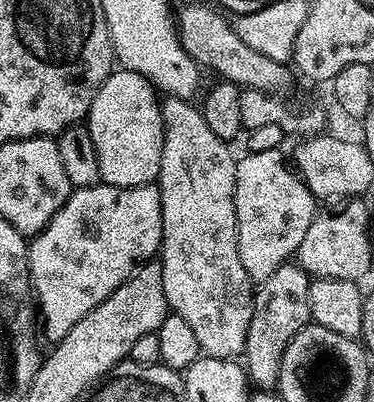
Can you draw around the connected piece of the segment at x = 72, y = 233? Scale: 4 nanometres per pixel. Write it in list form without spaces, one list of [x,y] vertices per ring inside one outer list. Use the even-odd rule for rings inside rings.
[[[99,183],[92,187],[74,189],[70,197],[52,215],[48,227],[37,233],[29,242],[26,262],[30,268],[30,283],[37,308],[40,310],[40,325],[46,328],[50,343],[56,343],[92,311],[116,287],[124,284],[134,274],[135,269],[151,260],[162,248],[162,204],[157,184],[121,189],[115,185]]]

